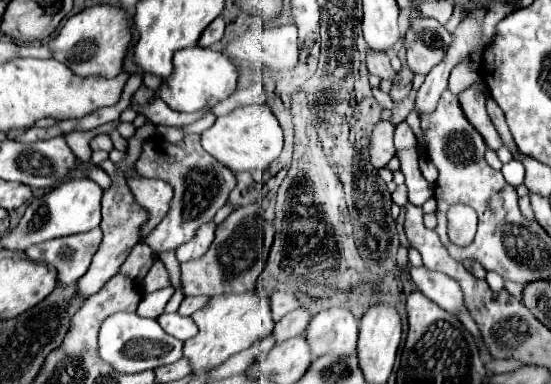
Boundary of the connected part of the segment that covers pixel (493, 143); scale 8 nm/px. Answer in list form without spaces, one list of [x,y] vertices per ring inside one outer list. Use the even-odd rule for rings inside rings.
[[[470,87],[470,89],[460,93],[458,101],[460,101],[460,107],[462,107],[466,119],[470,121],[470,125],[484,137],[486,145],[492,151],[498,151],[502,147],[502,139],[500,139],[496,127],[492,125],[488,113],[486,113],[486,95],[484,95],[484,91],[480,87]]]

